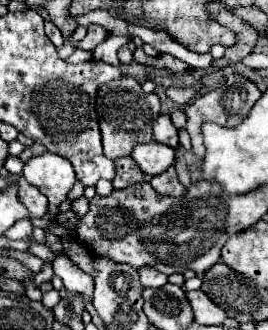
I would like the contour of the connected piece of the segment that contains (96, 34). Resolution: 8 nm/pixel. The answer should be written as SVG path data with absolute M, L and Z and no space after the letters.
M89 25L85 39L79 41L77 47L85 49L85 51L93 51L93 49L95 49L101 41L105 41L107 37L109 37L109 31L107 31L105 27L101 27L101 25Z

